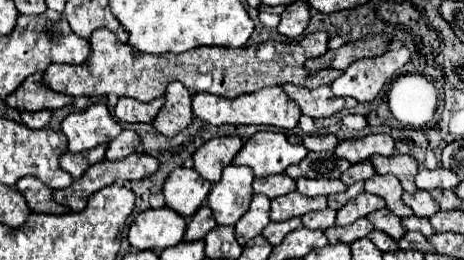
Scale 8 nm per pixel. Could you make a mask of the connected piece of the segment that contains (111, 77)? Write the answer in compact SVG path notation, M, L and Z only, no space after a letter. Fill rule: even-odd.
M96 29L94 35L90 37L90 45L92 45L92 55L84 65L50 65L44 73L44 83L48 87L52 87L58 93L66 93L72 97L78 95L116 95L116 97L130 97L136 101L152 101L156 97L162 97L166 91L166 85L170 85L172 81L180 81L184 83L192 93L196 91L208 91L214 95L222 95L222 97L240 97L246 93L254 93L262 87L272 87L272 85L284 85L284 83L296 83L296 85L304 85L308 89L316 89L320 85L330 85L334 79L338 79L342 75L342 71L338 69L322 69L316 73L306 73L306 59L314 57L314 55L322 55L328 49L328 33L326 31L316 31L314 37L310 35L308 39L314 39L310 45L302 43L276 43L276 41L268 41L268 43L260 43L260 45L252 45L252 47L228 48L228 47L196 47L194 51L186 51L182 55L138 55L128 43L120 43L118 37L110 31L110 29Z

